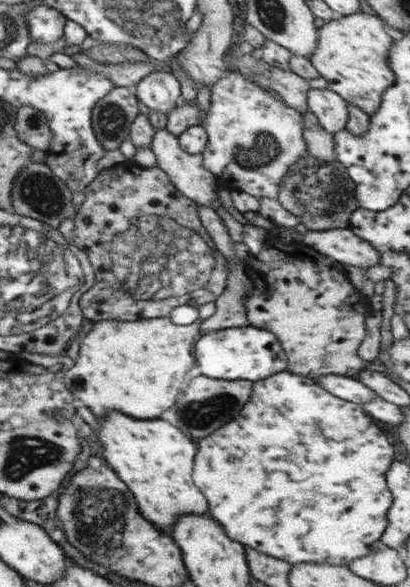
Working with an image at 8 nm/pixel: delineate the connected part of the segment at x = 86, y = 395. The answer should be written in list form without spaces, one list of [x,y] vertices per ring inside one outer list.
[[[160,317],[154,320],[140,320],[140,321],[116,321],[116,319],[110,319],[108,321],[95,322],[92,331],[84,334],[84,339],[80,343],[79,357],[76,359],[74,366],[68,370],[65,370],[65,387],[72,393],[72,396],[80,401],[84,402],[86,407],[89,407],[94,413],[98,421],[100,421],[108,410],[121,411],[136,419],[156,419],[160,415],[164,415],[164,411],[168,413],[168,409],[174,407],[177,399],[179,398],[182,387],[184,387],[184,379],[186,379],[186,373],[197,365],[194,357],[195,343],[203,334],[200,331],[200,324],[202,319],[198,319],[191,325],[174,325],[170,321],[169,317]]]

